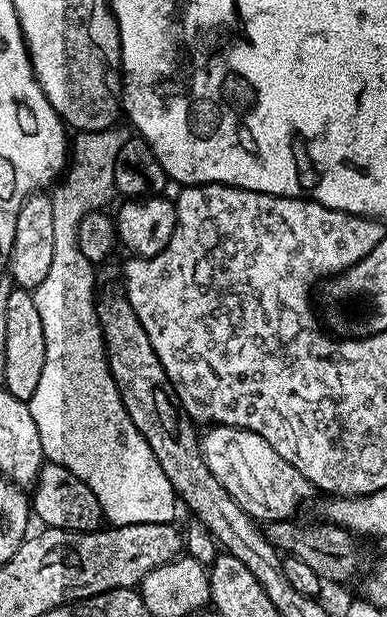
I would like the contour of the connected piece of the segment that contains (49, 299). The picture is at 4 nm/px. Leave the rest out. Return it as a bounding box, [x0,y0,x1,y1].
[29,124,176,526]

